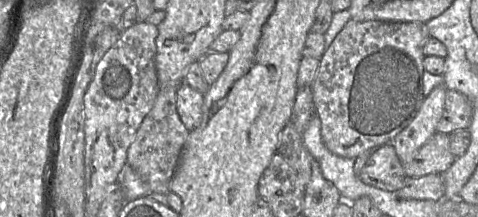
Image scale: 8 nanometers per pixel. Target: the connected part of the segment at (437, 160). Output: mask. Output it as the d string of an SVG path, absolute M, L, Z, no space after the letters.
M436 132L416 152L412 160L403 165L406 177L444 174L456 159L451 151L449 135Z

